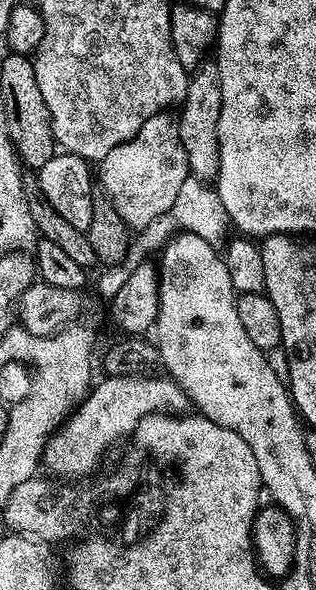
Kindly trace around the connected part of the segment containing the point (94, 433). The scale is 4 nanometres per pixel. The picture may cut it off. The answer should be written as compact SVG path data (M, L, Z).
M149 375L146 377L109 377L105 376L104 381L97 380L92 388L88 390L87 397L79 402L71 410L70 416L49 436L44 443L44 450L47 452L48 465L58 473L77 474L85 473L85 470L92 469L101 451L113 448L119 437L135 434L138 423L146 415L151 413L175 413L177 415L189 408L188 394L184 392L177 381L173 381L167 375Z

